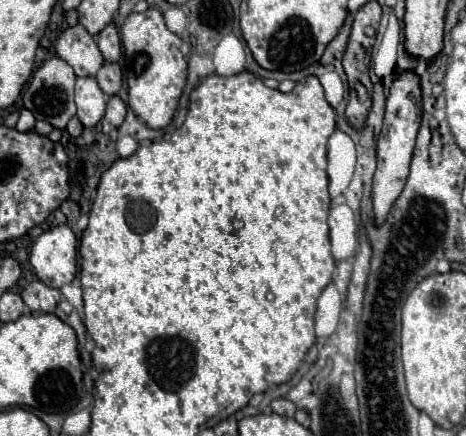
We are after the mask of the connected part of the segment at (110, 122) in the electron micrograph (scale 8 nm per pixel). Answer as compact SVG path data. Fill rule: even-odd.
M111 96L109 102L107 102L105 116L103 116L103 120L101 120L103 132L109 134L113 128L119 128L119 126L123 124L123 120L125 120L125 112L127 112L127 108L125 108L123 100L121 100L119 96Z

